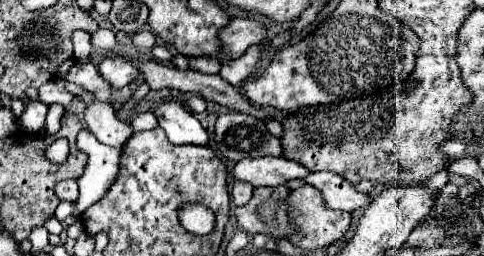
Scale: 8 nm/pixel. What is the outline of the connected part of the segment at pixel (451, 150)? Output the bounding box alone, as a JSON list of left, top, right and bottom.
[441,139,468,158]

